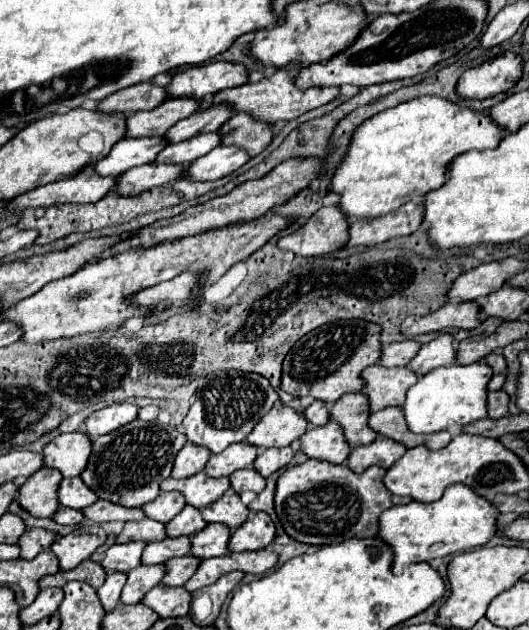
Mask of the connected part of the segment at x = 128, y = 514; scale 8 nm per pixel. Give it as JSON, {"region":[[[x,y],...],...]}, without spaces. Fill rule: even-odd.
{"region":[[[96,501],[94,505],[82,509],[82,513],[96,521],[96,523],[104,523],[104,521],[140,521],[144,519],[144,511],[142,509],[130,509],[130,507],[122,507],[122,505],[114,505],[112,501]]]}

